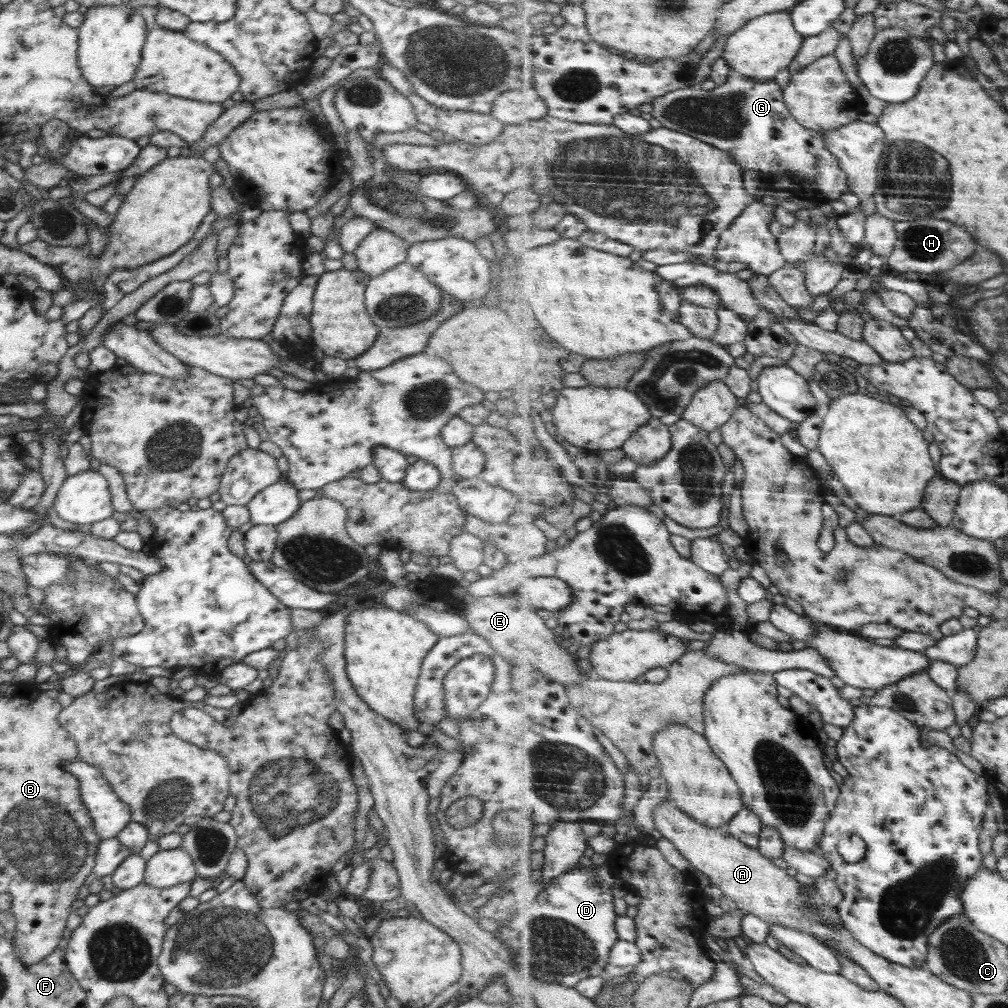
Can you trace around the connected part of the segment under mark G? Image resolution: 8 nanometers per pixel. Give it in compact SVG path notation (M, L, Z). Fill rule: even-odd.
M732 70L732 75L726 84L717 86L712 90L704 90L702 85L684 87L683 89L678 89L677 91L671 92L668 95L661 96L660 99L653 102L654 110L651 112L652 116L658 119L664 127L668 127L680 132L689 133L690 136L698 137L698 140L703 140L708 142L708 144L716 146L716 148L721 148L724 151L731 152L738 164L742 166L743 169L749 168L752 170L757 170L760 176L772 182L777 191L789 191L794 195L800 195L801 191L804 189L809 189L809 192L818 192L818 194L823 194L828 201L839 200L840 197L844 194L850 193L850 177L848 172L846 172L842 165L840 164L840 159L836 156L826 145L826 137L824 131L815 131L811 128L806 128L806 125L803 125L792 115L790 111L789 104L785 101L785 88L776 80L765 80L765 81L756 81L748 75L742 74L736 70Z

